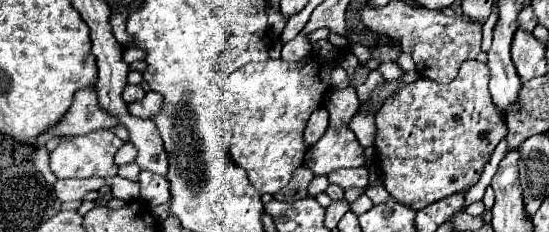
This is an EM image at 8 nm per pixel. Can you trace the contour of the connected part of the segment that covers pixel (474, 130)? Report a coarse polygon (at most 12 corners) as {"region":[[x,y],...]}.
{"region":[[488,66],[376,114],[384,188],[416,210],[474,186],[506,136]]}

